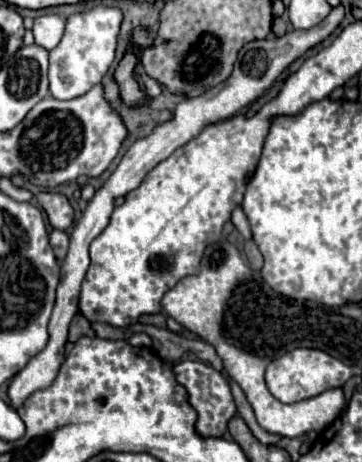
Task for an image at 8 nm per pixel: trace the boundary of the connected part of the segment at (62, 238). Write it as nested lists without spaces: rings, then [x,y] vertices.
[[[53,230],[51,232],[51,246],[53,246],[53,252],[57,256],[57,260],[63,260],[65,254],[67,254],[67,246],[69,246],[69,236],[61,230]]]

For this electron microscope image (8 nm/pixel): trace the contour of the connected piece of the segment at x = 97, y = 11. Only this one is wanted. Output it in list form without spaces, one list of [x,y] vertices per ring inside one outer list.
[[[97,4],[67,18],[61,42],[49,52],[49,90],[57,100],[73,100],[87,94],[107,74],[115,60],[123,12],[117,6]]]

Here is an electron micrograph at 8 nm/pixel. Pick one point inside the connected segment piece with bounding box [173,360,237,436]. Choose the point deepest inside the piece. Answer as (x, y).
(209, 393)

